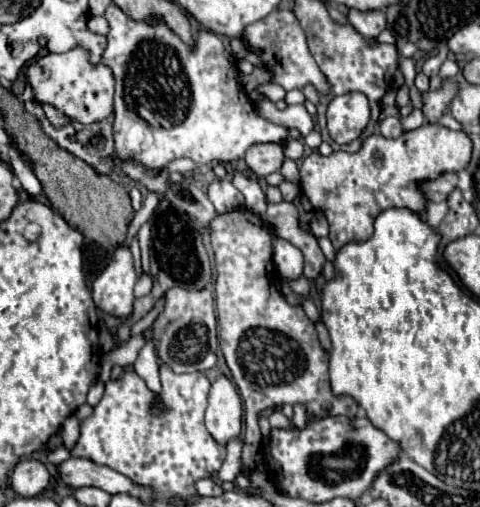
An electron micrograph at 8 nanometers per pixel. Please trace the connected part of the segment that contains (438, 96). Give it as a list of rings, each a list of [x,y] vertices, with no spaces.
[[[443,79],[441,87],[437,91],[429,89],[425,93],[421,93],[421,101],[423,101],[423,109],[421,111],[425,115],[425,121],[437,125],[439,119],[449,113],[449,105],[451,105],[451,101],[453,101],[457,91],[459,91],[459,85],[455,81]]]

